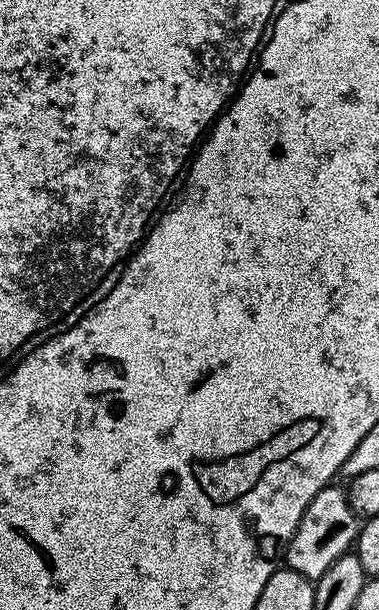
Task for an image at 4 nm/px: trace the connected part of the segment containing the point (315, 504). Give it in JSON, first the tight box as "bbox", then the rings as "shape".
{"bbox":[286,484,359,580],"shape":[[[336,484],[325,486],[307,506],[295,534],[286,543],[287,569],[298,572],[303,578],[317,580],[336,560],[355,547],[359,526],[359,519],[349,506],[347,493]]]}

